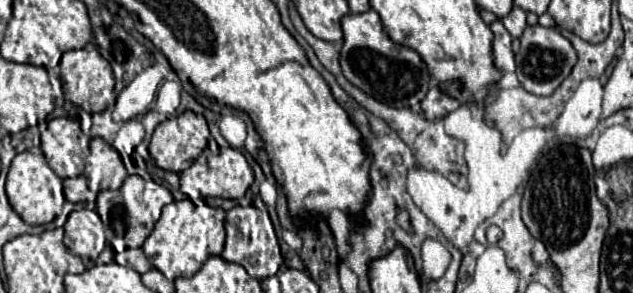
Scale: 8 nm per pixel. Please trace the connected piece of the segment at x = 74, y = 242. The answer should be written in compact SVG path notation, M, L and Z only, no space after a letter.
M84 208L70 213L64 231L64 245L72 255L96 261L107 246L105 225L95 210Z

